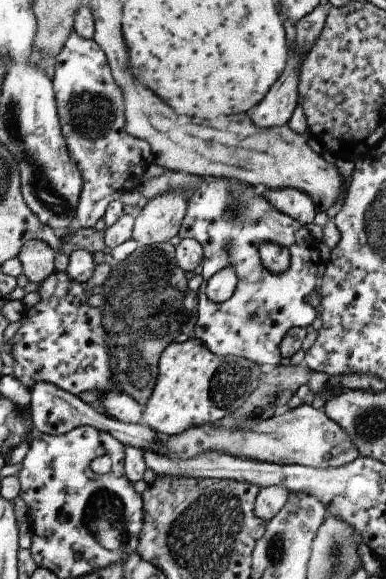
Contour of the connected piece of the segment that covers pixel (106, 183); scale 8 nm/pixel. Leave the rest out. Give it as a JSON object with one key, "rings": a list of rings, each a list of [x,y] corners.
{"rings":[[[75,30],[71,31],[67,35],[61,51],[57,53],[52,66],[51,85],[53,86],[53,97],[55,97],[55,109],[57,109],[57,117],[59,117],[59,125],[61,125],[61,135],[65,141],[67,155],[75,163],[82,181],[72,226],[74,228],[91,228],[103,217],[111,201],[121,199],[123,193],[136,189],[142,182],[145,169],[155,163],[154,153],[146,141],[125,133],[121,87],[117,87],[117,83],[113,81],[106,57],[95,41],[83,39],[75,33]]]}

